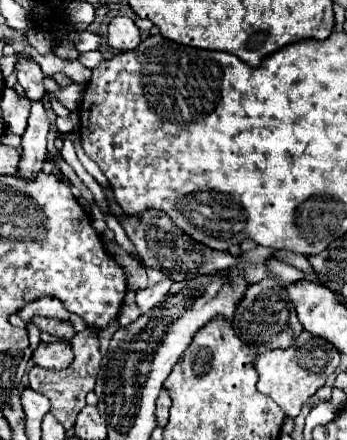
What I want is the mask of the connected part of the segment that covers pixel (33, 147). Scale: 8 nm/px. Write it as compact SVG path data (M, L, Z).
M32 101L30 117L28 117L28 127L26 133L22 135L22 161L18 175L22 177L32 177L42 169L42 161L48 153L46 149L46 137L50 133L50 123L46 117L46 109L42 101Z

